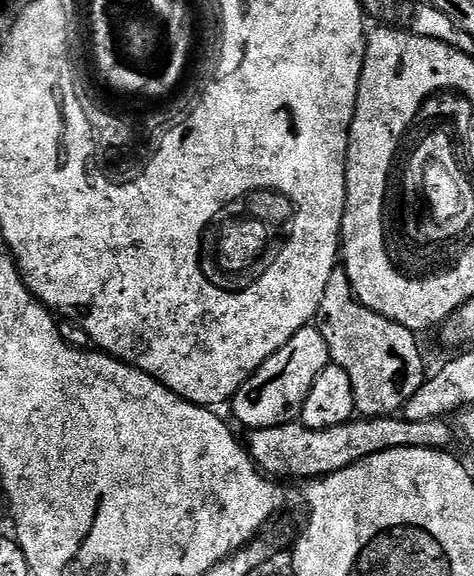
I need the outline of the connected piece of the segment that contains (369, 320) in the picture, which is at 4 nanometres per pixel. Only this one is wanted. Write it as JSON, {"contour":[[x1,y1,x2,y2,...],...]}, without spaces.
{"contour":[[344,270,330,273,330,281,326,281,326,293,322,293,322,305,318,305,314,326,322,333,322,341,326,341,329,360,335,366,346,369,346,377,350,377,357,416,377,419,379,415,403,412,406,401,418,393,423,385,426,370,424,355,416,340,419,339,417,332,362,305,353,293]]}

